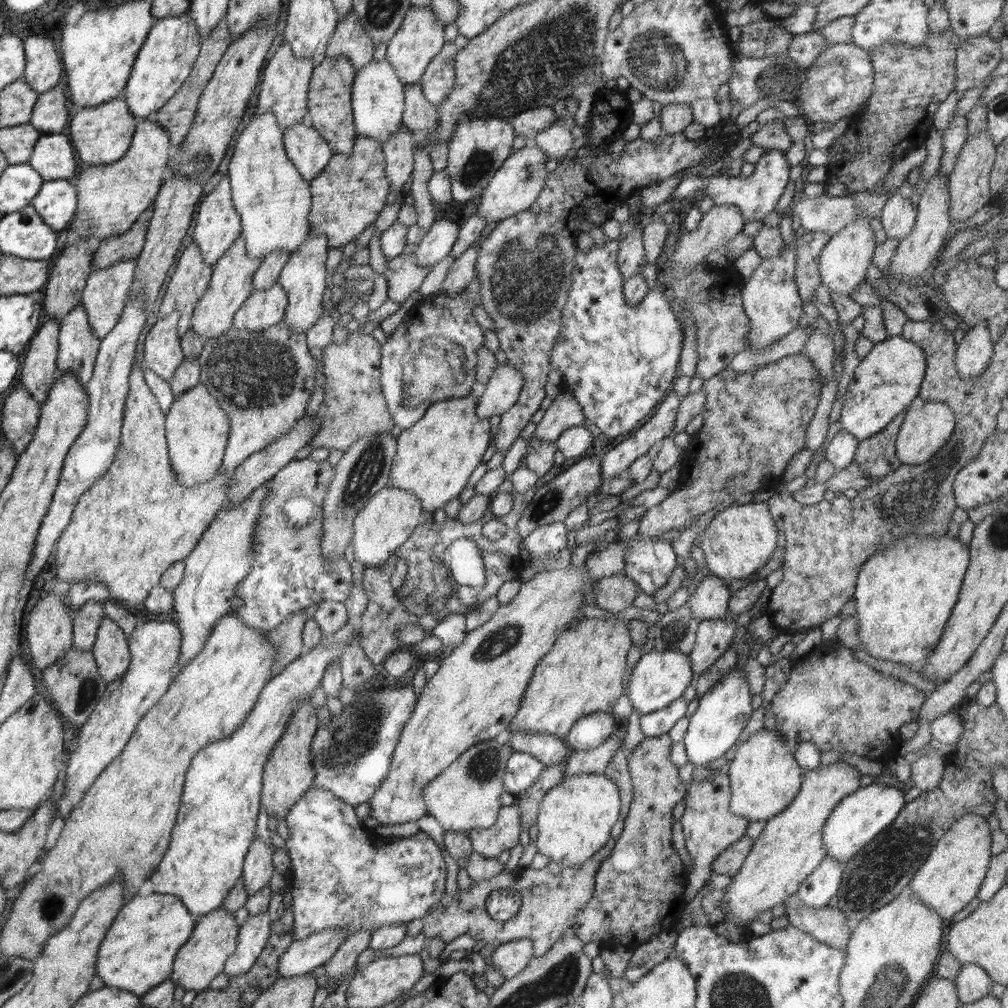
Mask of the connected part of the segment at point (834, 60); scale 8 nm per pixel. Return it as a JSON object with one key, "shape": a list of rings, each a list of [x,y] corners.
{"shape":[[[856,44],[828,46],[807,68],[806,78],[800,85],[796,99],[800,100],[804,118],[811,124],[836,123],[842,118],[850,118],[872,94],[874,75],[871,55]]]}

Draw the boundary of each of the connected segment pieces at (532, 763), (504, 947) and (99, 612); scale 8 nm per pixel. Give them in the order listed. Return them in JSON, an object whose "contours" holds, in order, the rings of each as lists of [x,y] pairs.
{"contours":[[[[514,751],[507,760],[503,785],[507,792],[519,795],[538,780],[545,766],[534,755]]],[[[516,940],[498,945],[491,954],[493,969],[500,972],[505,979],[516,976],[531,962],[533,957],[533,942]]],[[[88,601],[71,615],[73,622],[73,647],[76,650],[91,652],[97,630],[105,617],[103,603]]]]}

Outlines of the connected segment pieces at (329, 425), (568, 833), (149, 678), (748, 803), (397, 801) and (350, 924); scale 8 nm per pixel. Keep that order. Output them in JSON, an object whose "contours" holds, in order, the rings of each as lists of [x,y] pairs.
{"contours":[[[[360,329],[352,331],[340,344],[329,343],[323,350],[323,370],[326,376],[324,399],[314,416],[319,428],[308,442],[310,448],[344,453],[360,438],[390,433],[395,425],[381,388],[381,345],[372,335]]],[[[578,773],[564,777],[540,801],[535,842],[538,853],[563,867],[588,862],[611,839],[610,831],[618,822],[620,811],[618,787],[604,773]]],[[[151,620],[137,623],[127,636],[131,655],[127,671],[118,680],[107,683],[102,698],[80,729],[78,747],[68,759],[63,800],[70,796],[70,803],[66,804],[72,809],[104,768],[123,751],[142,717],[166,694],[178,672],[181,638],[175,622]]],[[[766,728],[756,731],[741,743],[729,764],[730,812],[749,821],[768,820],[780,814],[796,798],[803,781],[803,769],[794,760],[786,738]]],[[[585,563],[582,567],[569,565],[564,569],[549,569],[539,572],[528,581],[522,581],[518,594],[507,604],[500,604],[492,618],[467,631],[461,643],[454,647],[448,658],[442,659],[440,668],[423,687],[414,712],[405,722],[402,735],[392,753],[390,770],[369,800],[371,815],[382,825],[417,822],[429,814],[424,802],[423,790],[447,766],[463,752],[478,742],[500,739],[508,730],[511,720],[520,708],[529,680],[536,665],[550,652],[560,633],[583,618],[580,606],[584,588],[595,589],[595,578],[589,576]]],[[[313,786],[290,807],[285,820],[289,830],[285,848],[292,861],[287,884],[293,896],[294,940],[324,930],[346,930],[346,936],[350,936],[360,930],[372,933],[380,926],[407,925],[410,920],[428,916],[428,911],[440,904],[448,871],[440,848],[424,831],[381,845],[385,838],[364,828],[354,806],[340,800],[332,791]]]]}

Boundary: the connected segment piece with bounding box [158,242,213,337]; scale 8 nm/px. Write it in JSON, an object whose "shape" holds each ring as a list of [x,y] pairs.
{"shape":[[[196,243],[186,246],[159,307],[159,316],[176,311],[179,314],[178,334],[182,337],[191,328],[191,318],[211,281],[213,267],[204,262]]]}

